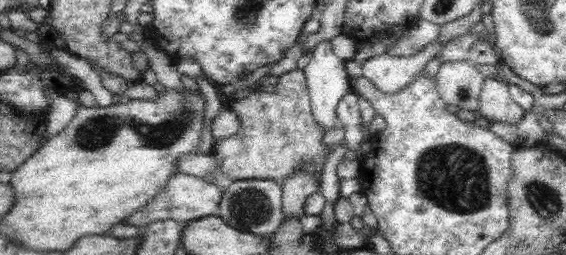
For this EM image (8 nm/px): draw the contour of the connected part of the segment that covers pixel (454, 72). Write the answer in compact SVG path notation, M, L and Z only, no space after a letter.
M447 61L439 67L436 90L446 105L455 105L461 111L479 111L479 95L484 77L473 64L465 61Z

